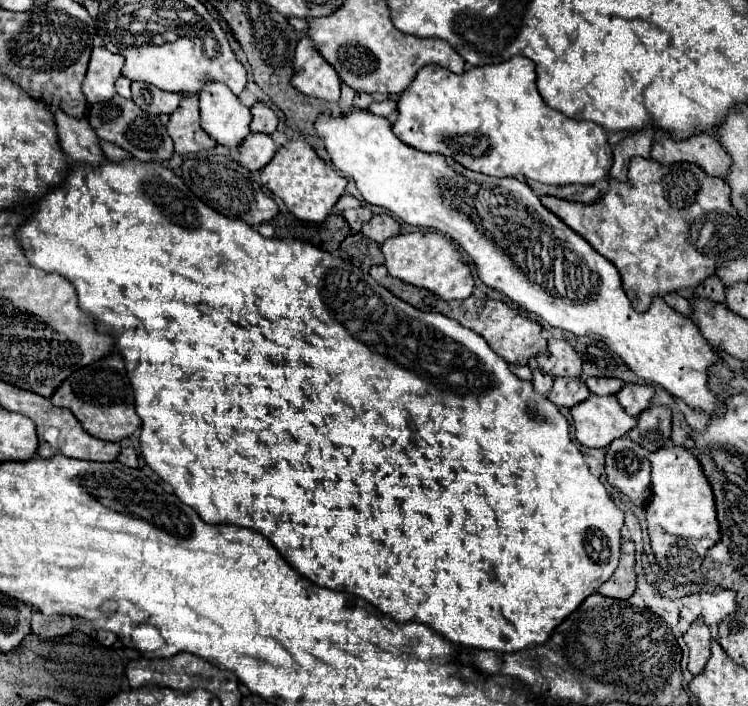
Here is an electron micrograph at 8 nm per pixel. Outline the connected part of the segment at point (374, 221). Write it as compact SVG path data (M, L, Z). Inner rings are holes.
M389 214L373 216L373 218L361 228L361 232L363 232L367 238L371 238L371 240L375 240L375 242L381 244L381 242L385 242L387 238L399 234L399 222L397 222L395 218L391 218Z

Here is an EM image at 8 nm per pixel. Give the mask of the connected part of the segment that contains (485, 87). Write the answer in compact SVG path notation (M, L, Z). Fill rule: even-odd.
M513 56L493 66L475 66L463 74L453 74L441 66L429 64L417 72L411 86L401 94L397 110L399 118L393 124L393 132L399 140L423 152L451 156L465 168L495 178L523 174L527 180L549 186L597 184L609 178L609 168L613 164L607 132L597 124L577 122L549 108L535 86L535 64L525 56Z

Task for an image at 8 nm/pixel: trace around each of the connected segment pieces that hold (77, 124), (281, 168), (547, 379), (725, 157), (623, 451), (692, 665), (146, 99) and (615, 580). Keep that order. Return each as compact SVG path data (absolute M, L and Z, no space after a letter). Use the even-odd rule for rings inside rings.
M59 108L53 110L53 120L59 134L59 144L69 160L89 164L99 164L103 160L99 138L87 120L65 116Z
M289 140L259 174L263 186L279 196L289 212L303 222L323 222L347 186L347 178L323 162L305 140Z
M535 358L529 360L529 368L533 370L533 386L535 386L535 390L537 390L539 394L547 396L549 390L551 390L551 386L553 386L553 376L547 374L547 372L543 372L543 370L537 366L537 360L535 360Z
M699 134L683 142L675 142L669 136L663 136L657 144L653 144L651 156L663 164L677 164L677 162L693 162L701 166L709 176L727 178L731 172L731 158L711 134Z
M623 436L613 440L605 454L605 474L607 482L623 492L635 506L645 506L651 498L651 464L647 452Z
M697 618L689 630L685 632L685 642L689 646L689 672L691 674L699 674L703 672L709 656L711 656L711 634L709 634L709 626Z
M133 82L133 102L149 114L171 114L181 102L181 96L175 92L165 92L147 82Z
M623 542L621 544L621 560L619 566L615 570L615 574L601 584L601 588L597 590L603 596L609 598L617 598L617 600L627 600L633 590L635 590L635 548L633 542Z

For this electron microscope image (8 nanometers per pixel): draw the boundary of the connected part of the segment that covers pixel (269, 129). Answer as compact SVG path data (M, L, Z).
M255 102L251 106L253 122L251 122L251 132L263 132L263 134L273 134L277 128L277 114L265 106L263 102Z

